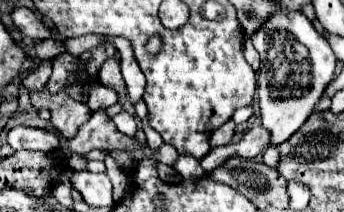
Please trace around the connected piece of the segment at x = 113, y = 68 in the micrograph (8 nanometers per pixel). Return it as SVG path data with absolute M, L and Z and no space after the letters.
M110 42L106 44L106 52L108 52L108 60L102 64L102 68L100 68L100 72L98 72L98 80L100 80L102 84L106 84L108 88L116 90L118 94L124 94L124 92L126 92L126 84L124 84L124 78L122 78L122 74L120 74L120 64L118 64L116 58L114 58L116 48L114 48Z

